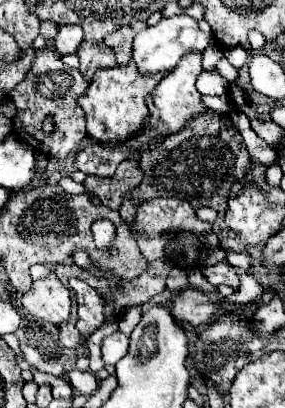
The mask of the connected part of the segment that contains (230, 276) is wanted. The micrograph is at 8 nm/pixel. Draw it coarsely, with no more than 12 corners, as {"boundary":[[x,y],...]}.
{"boundary":[[228,261],[202,269],[212,285],[236,289],[238,275]]}

